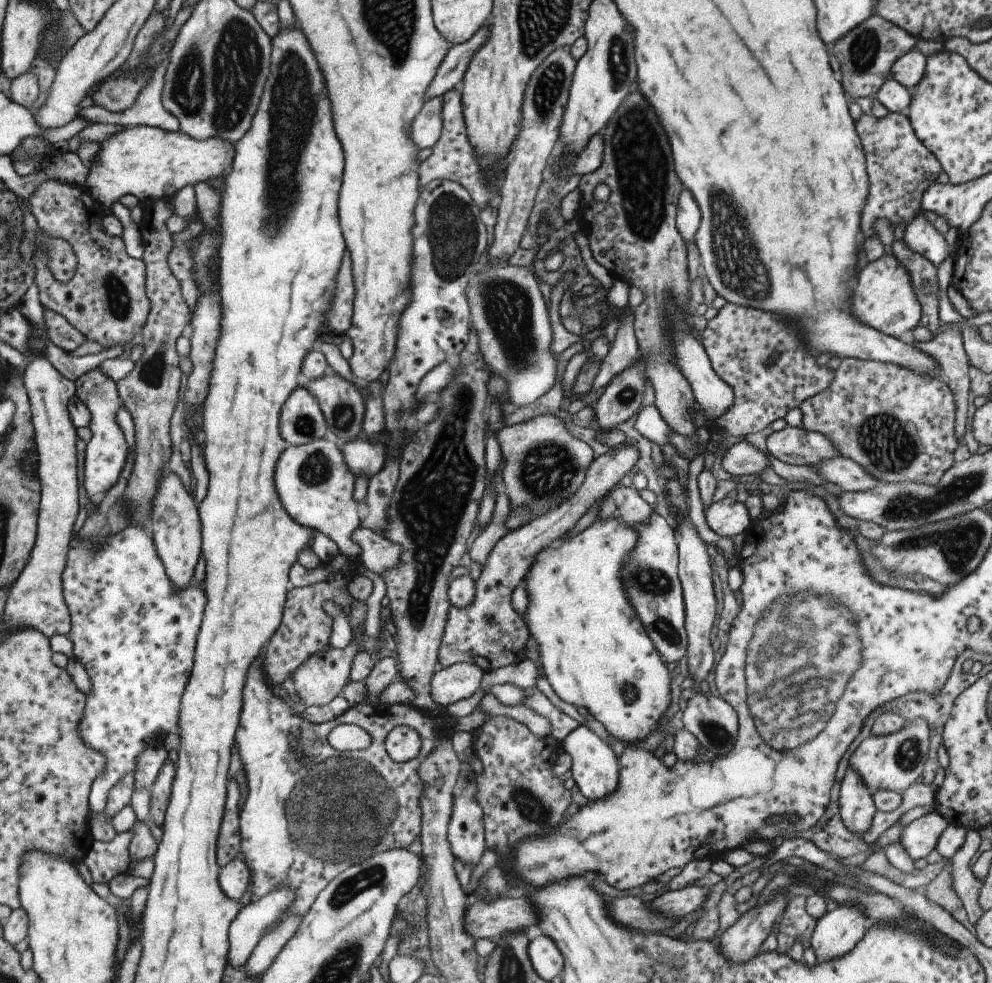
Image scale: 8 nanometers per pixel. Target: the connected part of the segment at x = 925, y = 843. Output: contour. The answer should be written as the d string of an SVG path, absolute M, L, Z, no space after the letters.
M933 810L903 826L898 843L912 861L925 858L935 848L937 839L946 826L945 819Z

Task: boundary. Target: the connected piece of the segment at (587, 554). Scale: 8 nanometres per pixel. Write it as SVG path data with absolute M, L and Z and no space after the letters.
M607 519L606 521L595 521L591 523L583 532L571 535L559 546L558 548L544 548L540 550L530 566L528 573L524 576L526 591L528 594L528 605L523 616L523 620L526 622L529 637L531 637L538 646L538 658L543 667L543 677L546 678L548 684L550 684L553 692L561 700L573 704L573 706L584 706L588 713L613 736L623 740L627 746L629 744L639 745L649 733L653 733L658 728L658 724L661 724L661 720L664 720L663 712L667 710L669 706L669 680L671 679L671 672L665 666L660 654L655 650L651 639L647 636L646 630L639 622L633 608L627 604L628 600L625 598L622 590L622 584L619 578L619 569L622 562L626 557L626 554L634 549L636 543L636 531L629 525L625 525L615 519Z

